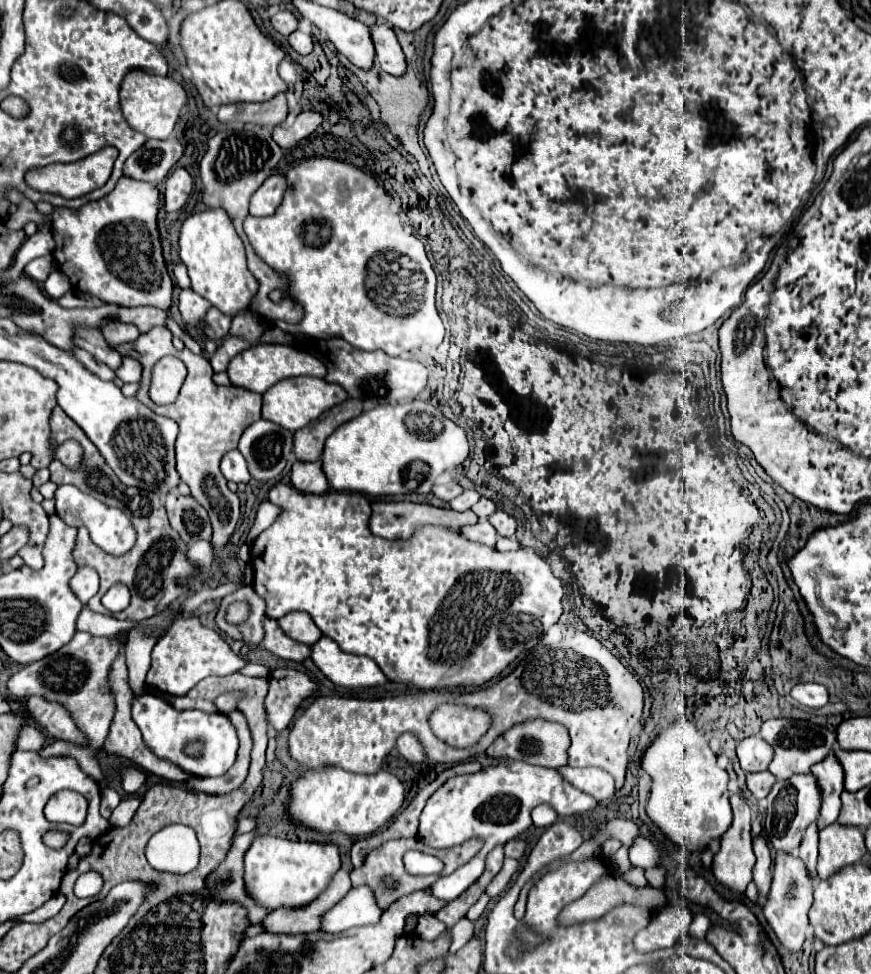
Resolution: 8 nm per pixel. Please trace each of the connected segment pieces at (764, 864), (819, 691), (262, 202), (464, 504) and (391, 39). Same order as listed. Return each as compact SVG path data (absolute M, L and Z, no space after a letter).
M757 834L753 836L753 852L757 856L757 862L753 866L753 880L759 888L759 896L761 900L767 898L767 892L769 892L769 886L771 886L771 850L767 846L767 840Z
M797 684L793 690L791 690L791 696L807 706L807 708L821 708L827 704L829 700L829 694L827 694L827 688L821 686L821 684Z
M285 176L267 178L267 182L263 182L263 186L259 186L259 190L251 196L249 214L257 216L257 218L271 216L275 212L275 208L281 204L285 188L287 188Z
M463 490L457 498L453 498L449 504L453 510L457 512L463 512L463 510L469 510L475 502L479 500L479 492L477 490Z
M377 20L369 30L371 30L371 40L375 42L375 54L377 54L379 66L393 76L403 74L405 72L405 56L401 52L401 46L395 38L393 28L389 24Z

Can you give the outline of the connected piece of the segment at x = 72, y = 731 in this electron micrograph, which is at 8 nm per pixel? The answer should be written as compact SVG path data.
M31 696L25 702L25 708L53 738L75 742L77 746L87 746L87 738L83 738L83 732L71 718L71 712L65 706L59 706L59 702L47 702L45 698Z

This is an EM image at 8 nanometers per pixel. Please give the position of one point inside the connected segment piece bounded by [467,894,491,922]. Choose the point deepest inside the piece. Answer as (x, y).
(476, 910)

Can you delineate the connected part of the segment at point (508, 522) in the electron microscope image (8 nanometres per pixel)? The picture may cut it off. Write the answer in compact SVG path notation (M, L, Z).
M495 510L491 516L489 516L489 522L495 526L497 534L499 536L513 536L515 534L515 518L503 510Z

